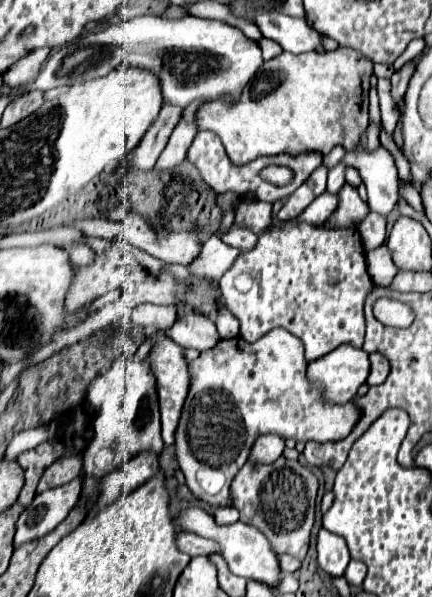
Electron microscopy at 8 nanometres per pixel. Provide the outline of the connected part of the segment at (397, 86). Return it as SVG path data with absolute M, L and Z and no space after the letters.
M412 60L412 62L404 64L400 70L396 70L392 74L392 96L394 96L394 100L398 100L398 104L404 98L404 92L408 88L408 82L410 82L412 74L414 74L414 68L416 68L416 62Z

